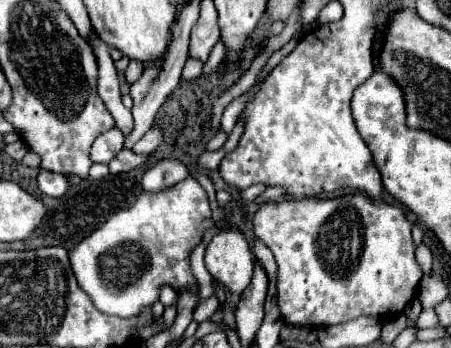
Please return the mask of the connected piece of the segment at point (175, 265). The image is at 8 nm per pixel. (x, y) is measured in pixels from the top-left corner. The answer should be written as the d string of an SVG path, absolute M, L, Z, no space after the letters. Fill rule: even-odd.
M192 176L186 180L166 188L158 194L140 194L140 200L132 204L132 208L124 212L116 212L116 216L110 216L108 222L104 222L92 236L82 240L72 252L70 252L70 264L76 272L76 280L80 288L92 296L92 302L96 302L96 308L106 314L114 314L120 318L130 318L140 312L144 306L152 306L158 300L158 288L160 284L170 284L172 288L184 288L184 286L196 286L196 280L190 272L188 256L190 250L200 242L206 228L212 226L210 220L210 206L208 196L200 182Z

